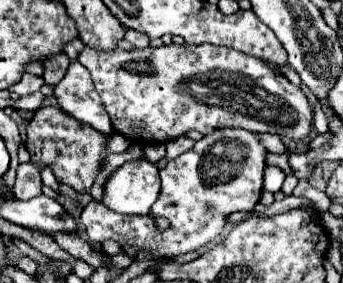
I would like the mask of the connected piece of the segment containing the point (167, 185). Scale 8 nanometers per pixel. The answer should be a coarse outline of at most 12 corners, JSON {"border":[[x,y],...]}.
{"border":[[215,129],[159,169],[151,215],[95,199],[81,223],[133,261],[199,251],[251,211],[267,151]]}

